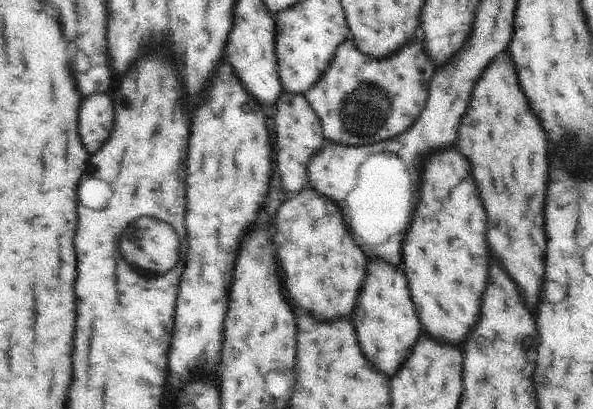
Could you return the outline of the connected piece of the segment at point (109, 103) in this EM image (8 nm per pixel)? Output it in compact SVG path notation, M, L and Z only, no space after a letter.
M91 94L79 110L79 134L89 154L99 152L115 124L113 100L107 94Z

